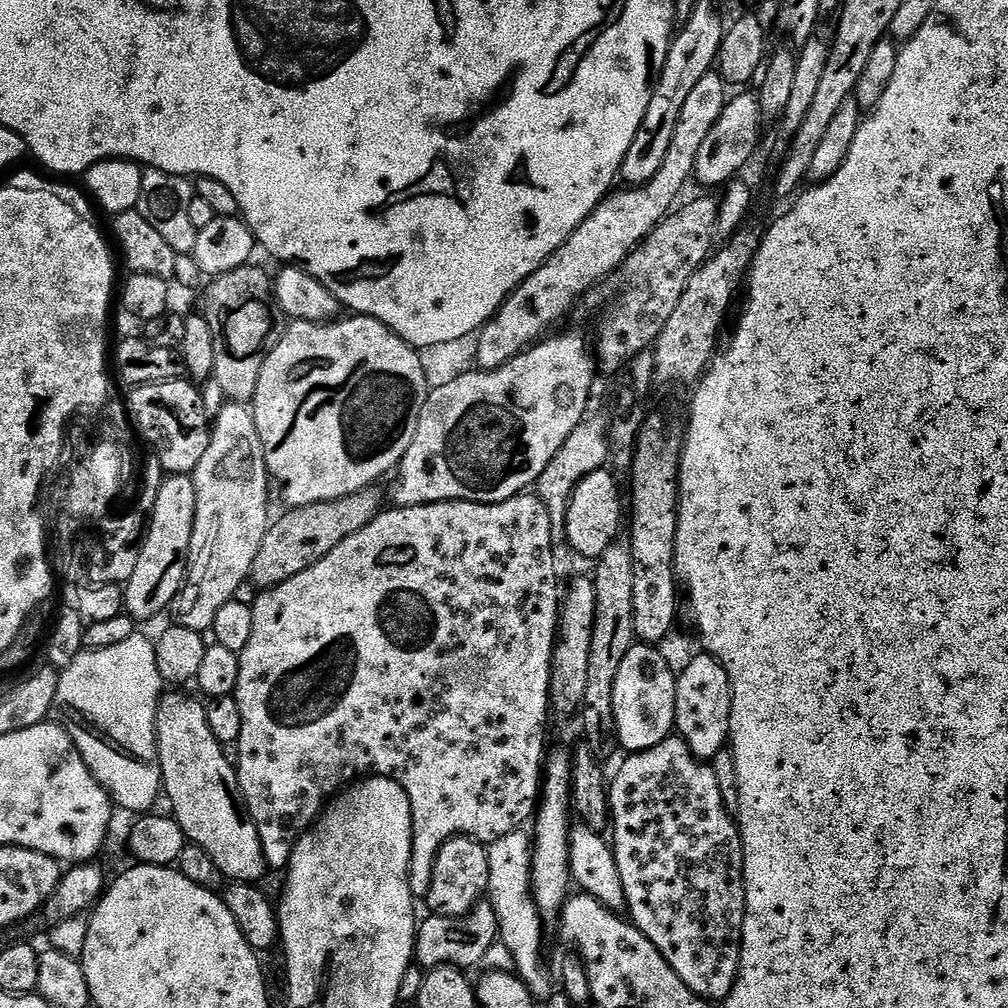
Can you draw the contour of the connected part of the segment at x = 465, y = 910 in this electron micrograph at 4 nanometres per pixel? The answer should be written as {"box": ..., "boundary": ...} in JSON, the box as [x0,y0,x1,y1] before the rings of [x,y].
{"box":[426,836,490,920],"boundary":[[[469,836],[450,838],[444,843],[442,850],[438,850],[438,858],[434,862],[434,874],[426,897],[427,911],[433,916],[445,916],[455,920],[467,917],[485,899],[489,882],[490,862],[487,847]]]}

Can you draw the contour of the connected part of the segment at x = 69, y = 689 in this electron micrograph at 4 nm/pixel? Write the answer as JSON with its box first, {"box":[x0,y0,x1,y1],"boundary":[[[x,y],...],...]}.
{"box":[54,634,166,814],"boundary":[[[137,634],[106,650],[80,652],[78,658],[60,672],[54,709],[55,719],[68,731],[78,754],[82,754],[92,777],[107,790],[113,805],[135,814],[148,814],[155,809],[152,807],[156,799],[161,799],[164,783],[156,745],[156,715],[166,683],[159,676],[155,648],[151,639],[148,641],[143,634]]]}

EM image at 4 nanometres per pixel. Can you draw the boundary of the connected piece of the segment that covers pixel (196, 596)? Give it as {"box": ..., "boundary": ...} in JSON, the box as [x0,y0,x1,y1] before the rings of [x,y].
{"box":[171,402,270,634],"boundary":[[[225,402],[214,417],[214,427],[210,446],[202,454],[196,471],[191,473],[196,491],[196,521],[194,534],[190,538],[188,551],[188,575],[184,577],[184,587],[172,601],[171,611],[176,612],[175,623],[192,631],[204,634],[207,628],[217,627],[218,610],[226,602],[237,599],[240,587],[251,577],[254,558],[258,555],[258,546],[268,532],[268,484],[270,477],[264,461],[262,442],[258,438],[258,426],[252,417],[252,409],[244,402]]]}

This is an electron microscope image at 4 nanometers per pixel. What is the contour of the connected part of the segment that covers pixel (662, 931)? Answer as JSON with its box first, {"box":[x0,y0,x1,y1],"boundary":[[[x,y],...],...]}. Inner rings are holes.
{"box":[607,734,744,1002],"boundary":[[[673,734],[650,750],[634,752],[623,758],[624,765],[617,770],[616,777],[611,777],[607,791],[611,808],[610,843],[618,862],[618,874],[622,874],[622,890],[626,890],[627,915],[636,929],[646,934],[650,942],[654,942],[658,954],[670,962],[674,974],[678,974],[678,978],[682,978],[682,982],[686,982],[694,994],[709,1002],[727,1001],[740,971],[740,939],[744,925],[744,843],[740,841],[737,821],[724,805],[711,763],[697,760],[687,742],[680,739],[679,735]]]}

